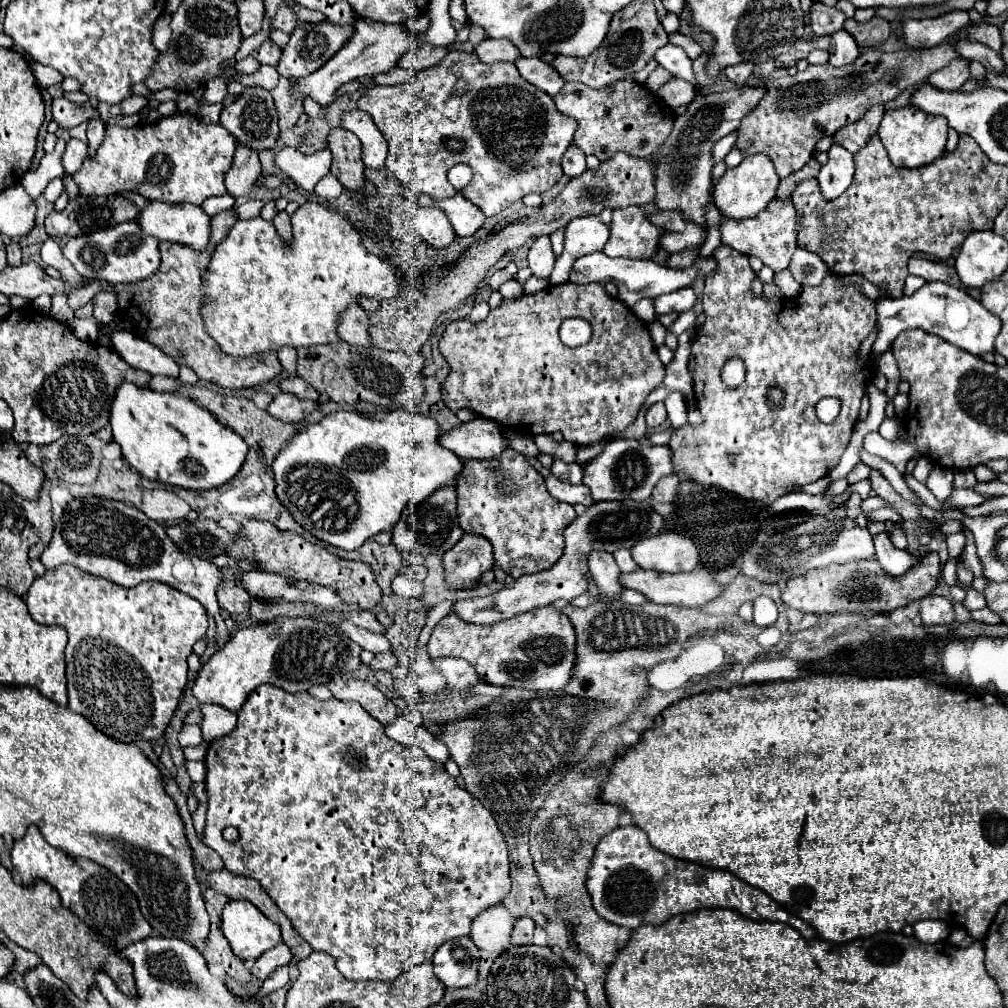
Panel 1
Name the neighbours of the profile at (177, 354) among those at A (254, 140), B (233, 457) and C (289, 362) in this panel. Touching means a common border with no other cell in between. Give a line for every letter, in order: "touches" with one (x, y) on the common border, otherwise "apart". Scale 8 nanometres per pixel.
A: apart
B: apart
C: touches (280, 363)

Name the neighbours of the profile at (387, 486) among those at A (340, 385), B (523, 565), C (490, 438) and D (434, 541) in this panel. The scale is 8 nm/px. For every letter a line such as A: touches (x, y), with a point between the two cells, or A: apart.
A: touches (401, 409)
B: touches (459, 473)
C: touches (448, 448)
D: touches (420, 502)

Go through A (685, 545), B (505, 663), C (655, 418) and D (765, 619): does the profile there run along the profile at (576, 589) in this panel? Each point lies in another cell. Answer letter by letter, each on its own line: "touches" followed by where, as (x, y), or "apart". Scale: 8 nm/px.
A: touches (646, 538)
B: touches (498, 620)
C: apart
D: apart

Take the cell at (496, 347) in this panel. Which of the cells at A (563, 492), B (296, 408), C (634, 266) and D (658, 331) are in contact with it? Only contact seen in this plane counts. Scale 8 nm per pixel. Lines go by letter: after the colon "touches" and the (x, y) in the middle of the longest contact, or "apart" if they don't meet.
A: apart
B: apart
C: touches (585, 284)
D: touches (650, 336)

